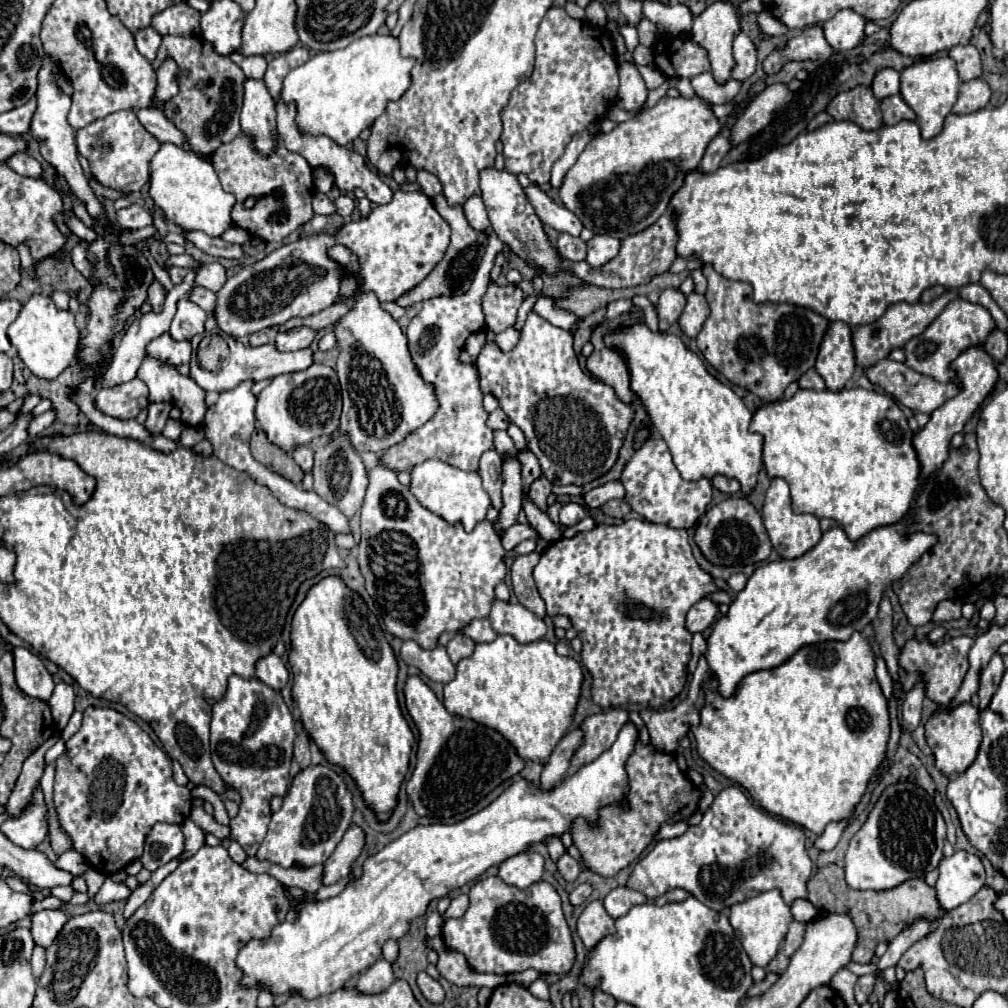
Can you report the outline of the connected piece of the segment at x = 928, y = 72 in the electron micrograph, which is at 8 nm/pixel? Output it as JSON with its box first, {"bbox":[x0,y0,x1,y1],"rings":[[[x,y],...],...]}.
{"bbox":[901,57,959,139],"rings":[[[933,57],[927,61],[913,63],[901,71],[901,95],[905,103],[915,111],[917,125],[921,127],[923,139],[933,139],[941,133],[945,117],[951,113],[959,91],[959,75],[951,57]]]}

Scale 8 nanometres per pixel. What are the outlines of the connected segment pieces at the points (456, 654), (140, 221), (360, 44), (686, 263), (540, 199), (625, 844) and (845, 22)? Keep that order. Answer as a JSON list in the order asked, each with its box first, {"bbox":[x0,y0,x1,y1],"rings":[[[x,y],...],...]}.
[{"bbox":[447,633,475,663],"rings":[[[457,633],[457,635],[447,643],[447,653],[449,653],[451,661],[457,663],[459,659],[469,657],[469,655],[473,653],[473,647],[475,647],[473,639],[469,639],[469,637],[463,635],[463,633]]]},{"bbox":[115,205,151,229],"rings":[[[131,205],[127,209],[117,211],[115,223],[121,229],[141,229],[141,227],[147,227],[151,223],[151,217],[141,205]]]},{"bbox":[283,35,415,145],"rings":[[[369,35],[353,41],[345,49],[337,51],[325,51],[313,55],[305,65],[293,69],[283,85],[283,101],[295,101],[297,103],[297,125],[301,131],[311,135],[329,135],[339,145],[349,145],[363,129],[373,125],[373,121],[385,111],[389,101],[401,99],[401,95],[409,89],[411,83],[411,69],[415,59],[413,57],[401,57],[399,53],[399,39],[389,35]]]},{"bbox":[671,257,701,273],"rings":[[[677,257],[675,261],[673,261],[673,265],[671,265],[671,273],[681,273],[681,271],[693,271],[693,269],[699,269],[701,265],[697,263],[697,261],[693,261],[693,259],[683,259],[683,257]]]},{"bbox":[527,185,583,237],"rings":[[[531,185],[527,189],[527,197],[529,197],[531,205],[535,207],[539,219],[545,225],[549,225],[549,227],[553,227],[553,229],[557,229],[561,233],[569,233],[569,235],[577,237],[581,233],[581,229],[583,229],[581,219],[577,215],[573,215],[573,211],[569,211],[569,209],[553,203],[549,197],[545,197],[545,193],[541,193],[535,187],[537,185]]]},{"bbox":[571,743,703,877],"rings":[[[635,743],[635,751],[627,759],[625,771],[629,777],[629,791],[625,795],[629,805],[627,809],[621,803],[607,805],[599,809],[599,819],[595,823],[581,817],[571,823],[573,843],[583,857],[583,865],[603,877],[613,877],[621,869],[635,863],[645,847],[655,839],[661,825],[687,821],[697,811],[703,795],[703,791],[695,787],[679,769],[675,757],[655,749],[651,743]]]},{"bbox":[823,11,865,51],"rings":[[[839,11],[835,17],[823,23],[825,39],[835,51],[847,51],[857,47],[865,39],[865,17],[855,11]]]}]

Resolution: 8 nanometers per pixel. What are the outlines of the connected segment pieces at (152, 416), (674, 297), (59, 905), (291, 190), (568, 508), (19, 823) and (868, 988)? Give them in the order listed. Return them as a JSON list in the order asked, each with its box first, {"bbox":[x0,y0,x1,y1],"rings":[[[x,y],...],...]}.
[{"bbox":[145,403,175,433],"rings":[[[151,403],[145,427],[151,433],[161,433],[163,425],[165,425],[165,421],[167,421],[167,417],[169,417],[169,413],[171,413],[173,407],[175,407],[173,403]]]},{"bbox":[657,287,687,331],"rings":[[[669,287],[661,293],[659,305],[657,305],[659,331],[667,331],[669,325],[673,325],[681,317],[681,311],[685,309],[685,299],[687,297],[675,287]]]},{"bbox":[31,895,67,913],"rings":[[[47,895],[43,901],[35,901],[31,911],[35,913],[35,911],[41,911],[41,909],[63,909],[63,907],[67,907],[65,901],[57,899],[57,897],[53,897],[53,895]]]},{"bbox":[211,133,315,241],"rings":[[[241,133],[231,143],[223,143],[213,151],[211,163],[223,189],[233,193],[237,199],[233,207],[233,223],[249,231],[253,237],[263,241],[281,241],[297,227],[311,221],[311,197],[315,189],[313,169],[301,155],[289,151],[285,143],[281,143],[279,133],[275,133],[275,149],[271,155],[261,155],[253,147],[253,137]]]},{"bbox":[559,503,587,527],"rings":[[[567,503],[567,505],[561,509],[561,513],[559,513],[561,525],[567,525],[567,527],[577,525],[577,523],[583,521],[585,517],[587,517],[587,511],[585,511],[585,507],[579,505],[579,503]]]},{"bbox":[1,785,47,849],"rings":[[[39,785],[33,789],[31,801],[25,805],[21,815],[3,821],[1,831],[13,845],[23,849],[35,849],[47,837],[47,803],[43,797],[43,789]]]},{"bbox":[855,973,877,1005],"rings":[[[871,973],[871,975],[861,975],[861,977],[859,977],[859,981],[857,981],[857,985],[855,985],[855,999],[857,999],[859,1005],[865,1003],[867,997],[871,995],[873,985],[875,985],[875,979],[877,979],[875,973]]]}]

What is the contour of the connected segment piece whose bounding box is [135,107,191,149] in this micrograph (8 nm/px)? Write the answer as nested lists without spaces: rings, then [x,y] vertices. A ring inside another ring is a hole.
[[[139,109],[135,111],[139,123],[159,141],[159,143],[165,143],[165,141],[171,141],[179,147],[185,147],[185,149],[191,149],[189,143],[185,141],[185,135],[159,111],[159,109]]]

